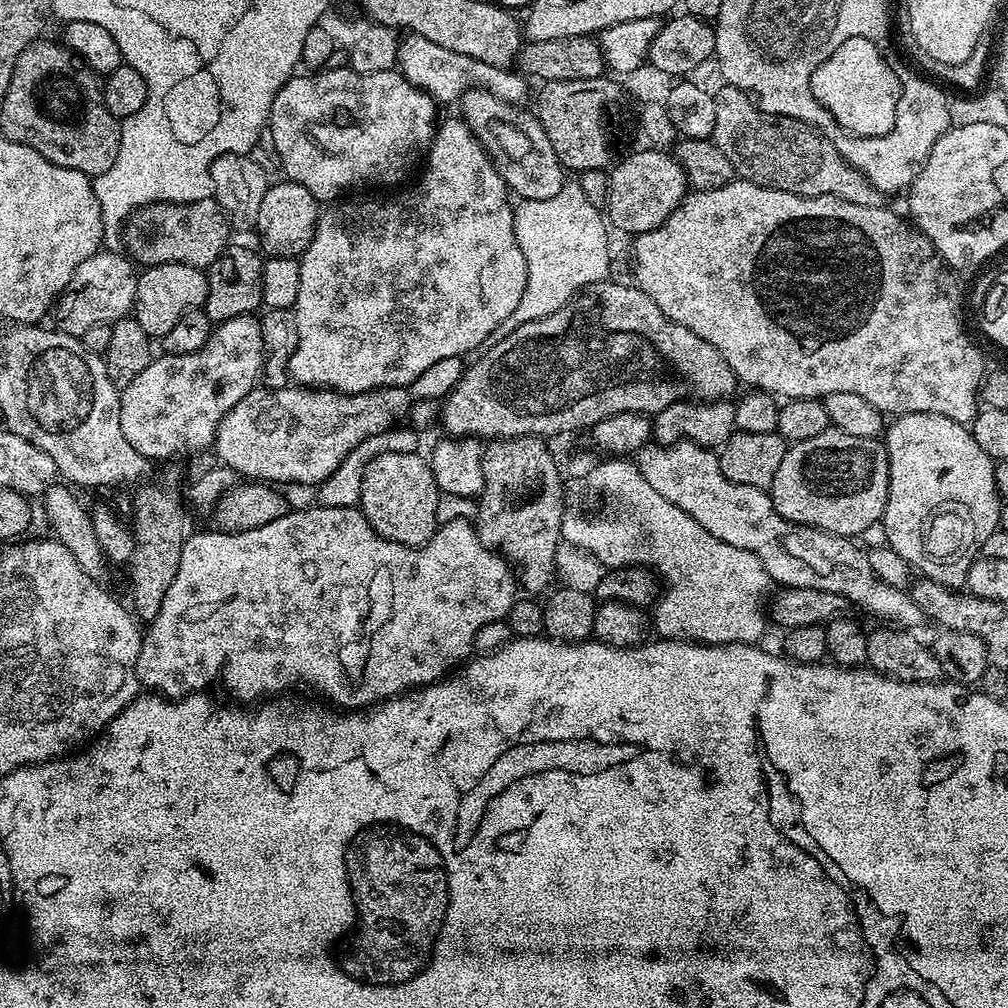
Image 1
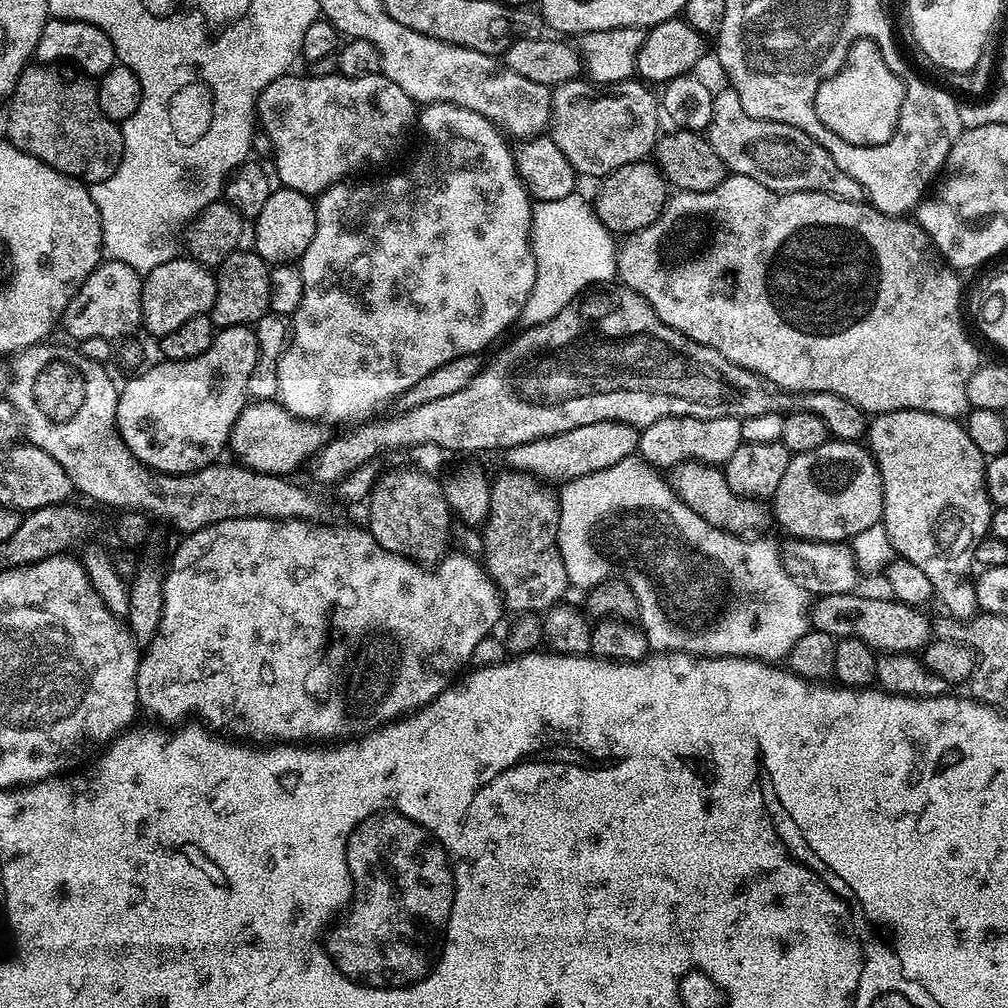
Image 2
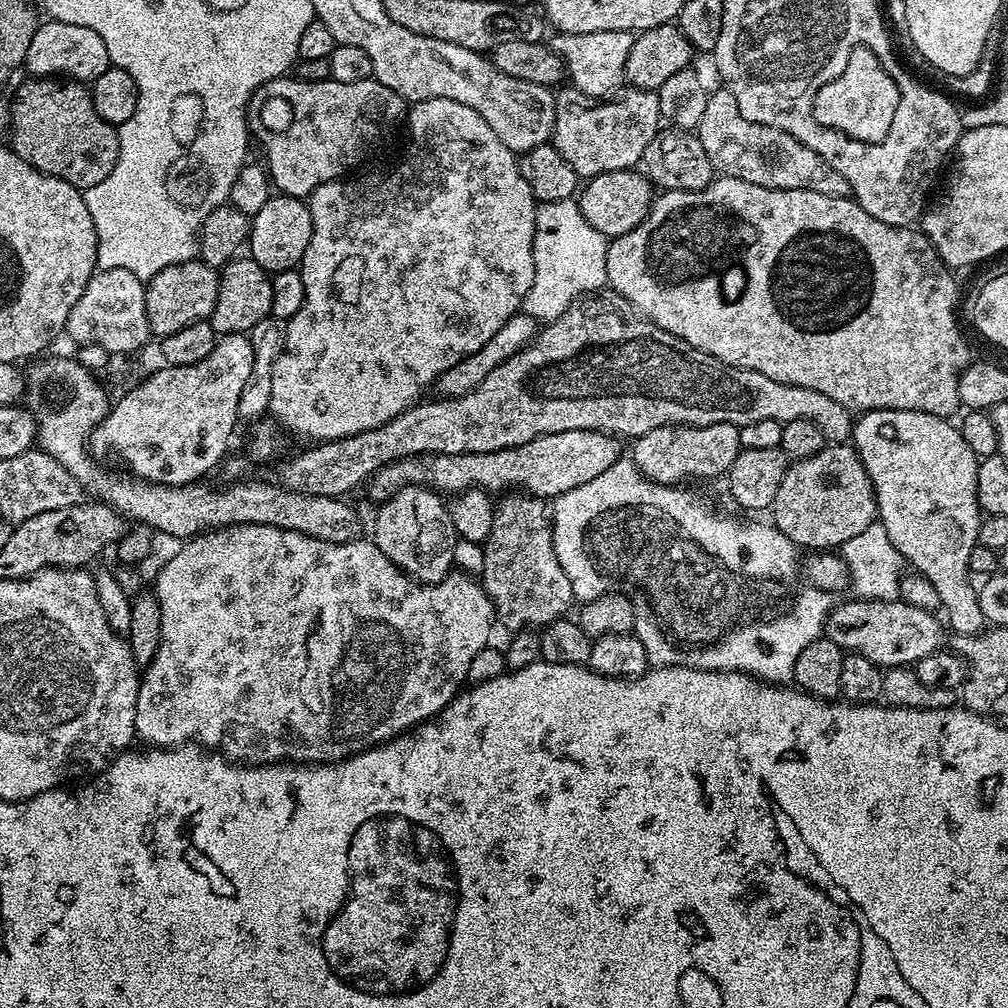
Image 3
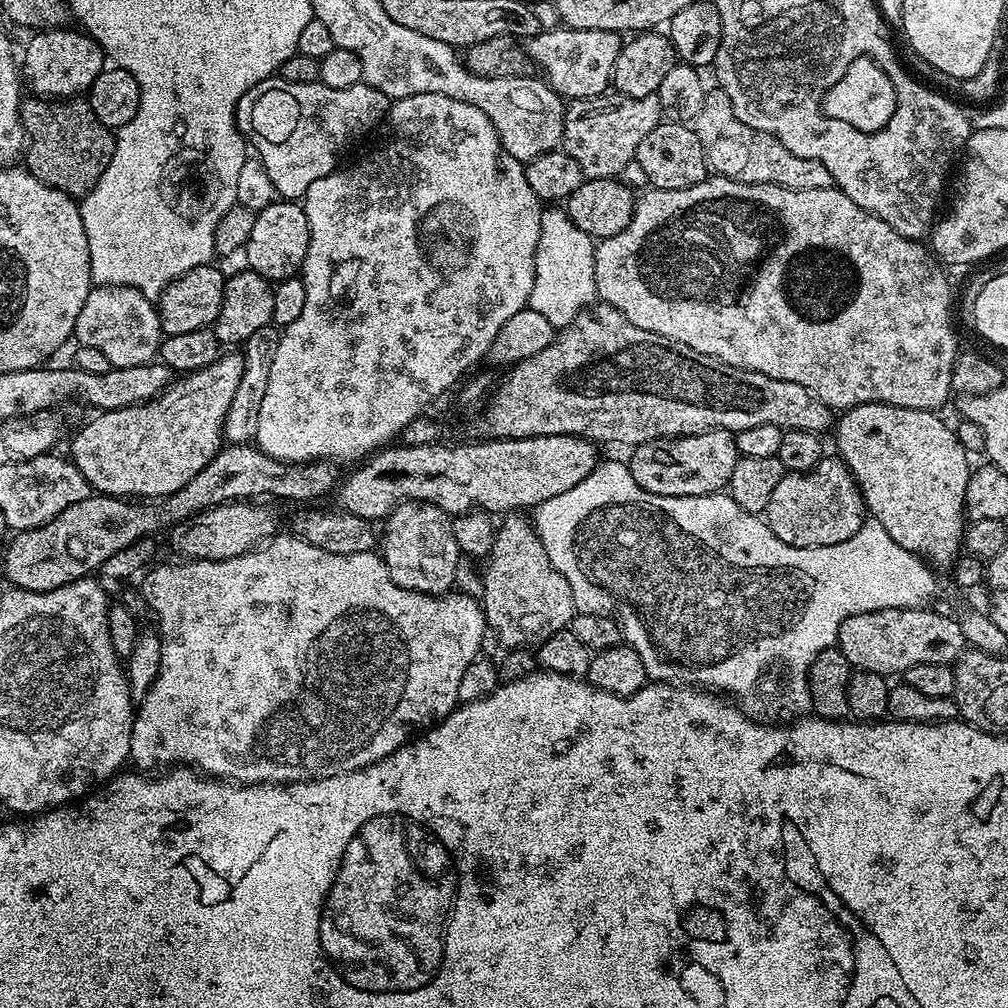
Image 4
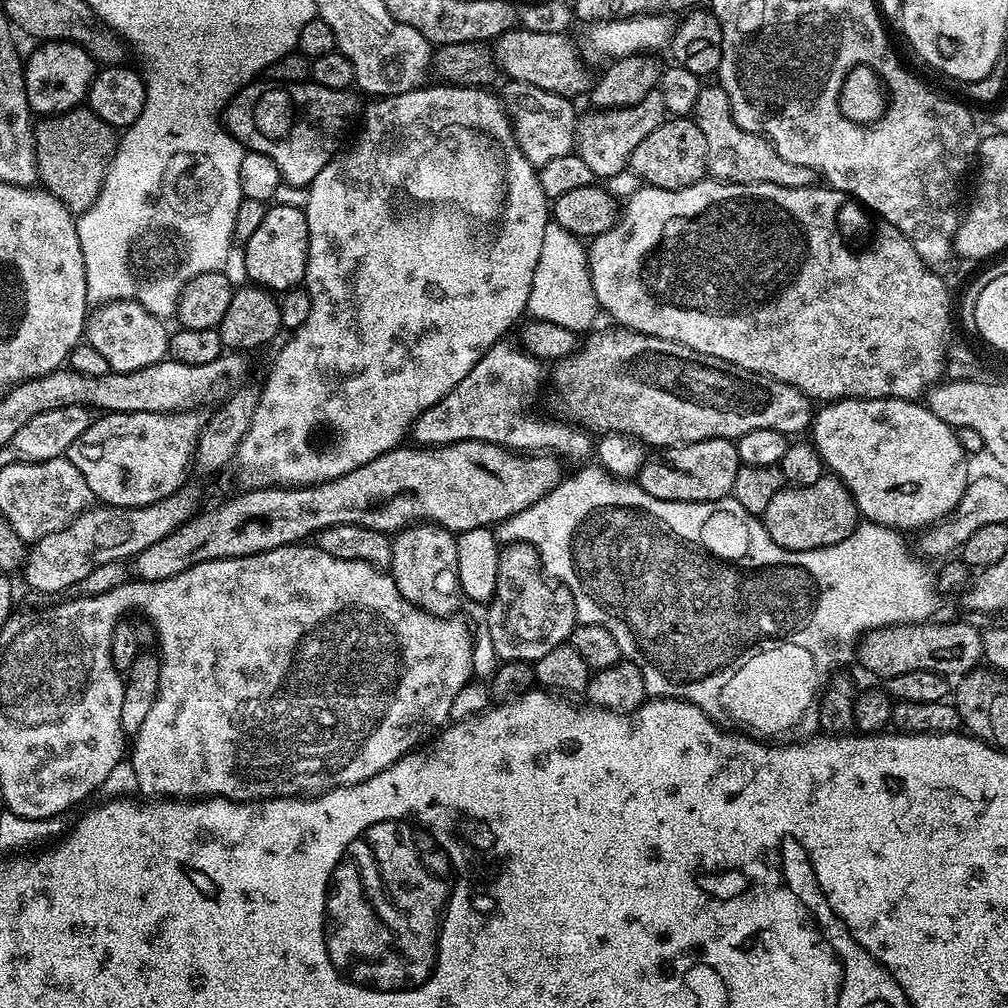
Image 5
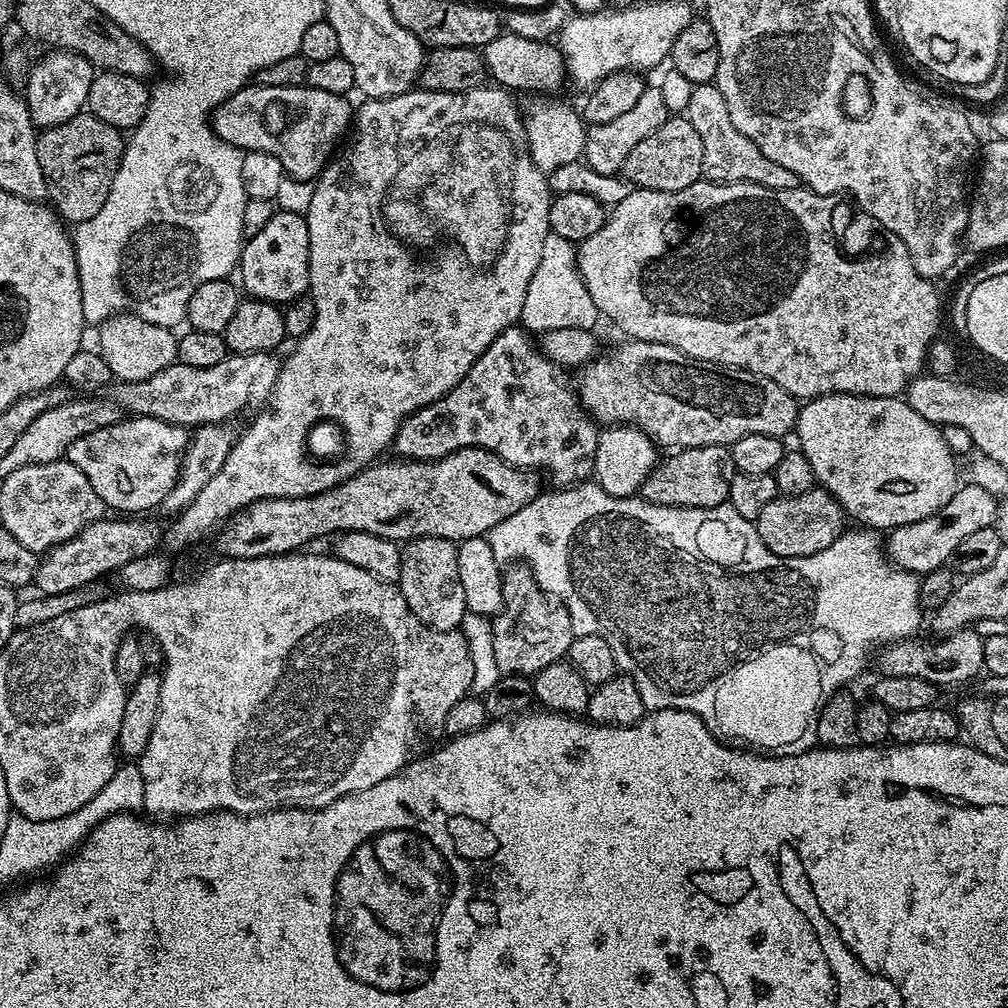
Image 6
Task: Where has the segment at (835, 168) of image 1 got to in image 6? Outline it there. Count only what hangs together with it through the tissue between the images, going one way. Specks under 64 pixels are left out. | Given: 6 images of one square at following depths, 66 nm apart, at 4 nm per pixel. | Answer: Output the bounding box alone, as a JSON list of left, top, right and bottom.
[686,82,797,188]

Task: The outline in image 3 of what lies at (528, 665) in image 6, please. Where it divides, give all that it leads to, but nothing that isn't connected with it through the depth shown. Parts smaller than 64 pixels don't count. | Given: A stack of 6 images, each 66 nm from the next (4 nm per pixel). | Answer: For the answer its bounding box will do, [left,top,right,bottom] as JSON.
[482,490,574,630]

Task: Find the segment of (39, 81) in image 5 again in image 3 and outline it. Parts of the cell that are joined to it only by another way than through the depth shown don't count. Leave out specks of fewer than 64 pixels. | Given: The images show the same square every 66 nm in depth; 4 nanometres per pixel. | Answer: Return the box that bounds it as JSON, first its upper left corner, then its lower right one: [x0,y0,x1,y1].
[23,18,112,82]

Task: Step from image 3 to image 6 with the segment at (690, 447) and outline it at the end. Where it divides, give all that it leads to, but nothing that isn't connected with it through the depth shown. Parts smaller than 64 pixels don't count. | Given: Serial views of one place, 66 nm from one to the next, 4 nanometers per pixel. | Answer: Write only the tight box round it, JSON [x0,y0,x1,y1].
[643,444,736,508]

